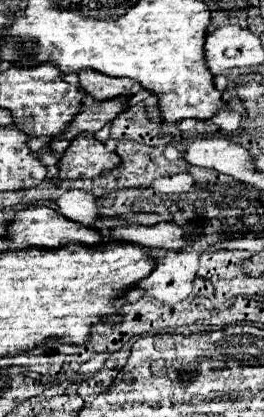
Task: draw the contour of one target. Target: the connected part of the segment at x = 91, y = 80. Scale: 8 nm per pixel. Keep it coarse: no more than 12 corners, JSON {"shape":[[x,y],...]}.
{"shape":[[94,69],[78,73],[80,87],[96,101],[126,95],[134,81]]}

